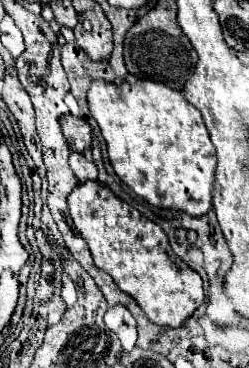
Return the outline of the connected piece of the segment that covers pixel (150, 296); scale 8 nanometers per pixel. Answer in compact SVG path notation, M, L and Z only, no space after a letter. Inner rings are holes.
M99 181L81 183L71 191L67 203L71 219L87 241L95 265L109 273L115 285L137 301L151 323L173 329L181 327L203 303L201 277L175 257L165 231L115 197L107 185Z

